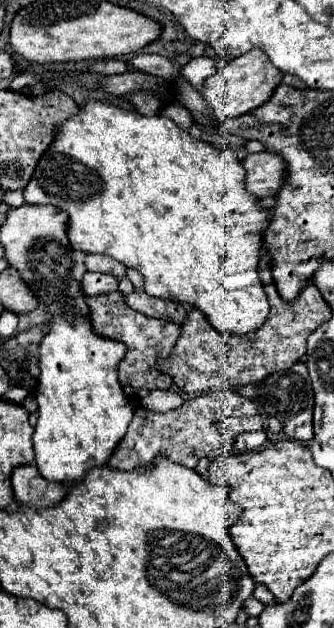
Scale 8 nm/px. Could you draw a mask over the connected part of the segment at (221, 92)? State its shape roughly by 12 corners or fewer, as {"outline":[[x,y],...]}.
{"outline":[[259,48],[201,90],[217,120],[265,104],[283,74]]}

